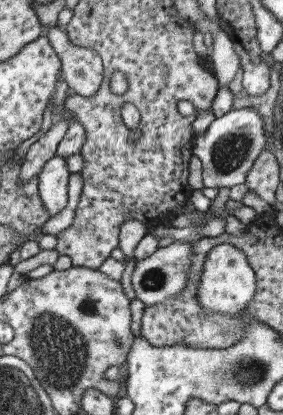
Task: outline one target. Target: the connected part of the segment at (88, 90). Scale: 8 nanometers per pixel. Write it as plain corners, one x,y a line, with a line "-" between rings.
49,27
48,40
61,59
62,77
69,89
83,97
95,97
104,73
99,53
71,43
69,36
59,27

